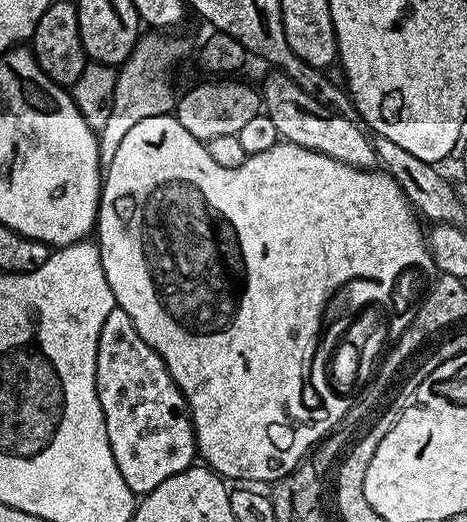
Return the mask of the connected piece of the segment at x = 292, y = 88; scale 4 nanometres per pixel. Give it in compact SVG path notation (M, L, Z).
M275 71L272 74L261 85L261 105L269 119L273 119L282 140L292 141L295 145L312 149L321 155L329 155L329 159L337 159L358 169L376 168L377 158L372 138L350 116L336 113L325 103L309 95L309 91L301 91L301 87L284 73Z

